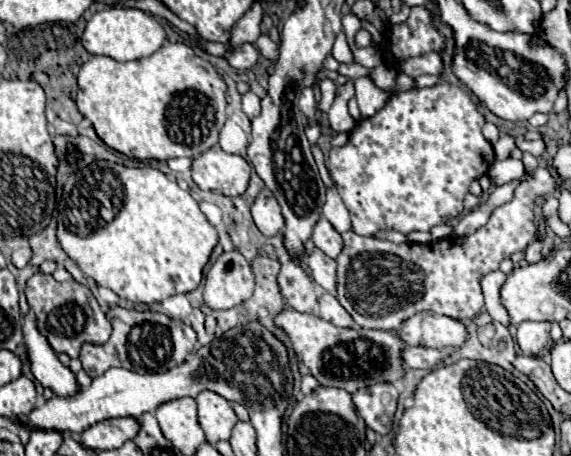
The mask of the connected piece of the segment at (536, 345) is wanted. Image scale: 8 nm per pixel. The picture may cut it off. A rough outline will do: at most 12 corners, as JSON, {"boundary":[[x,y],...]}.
{"boundary":[[522,322],[516,342],[526,356],[544,350],[550,322]]}

